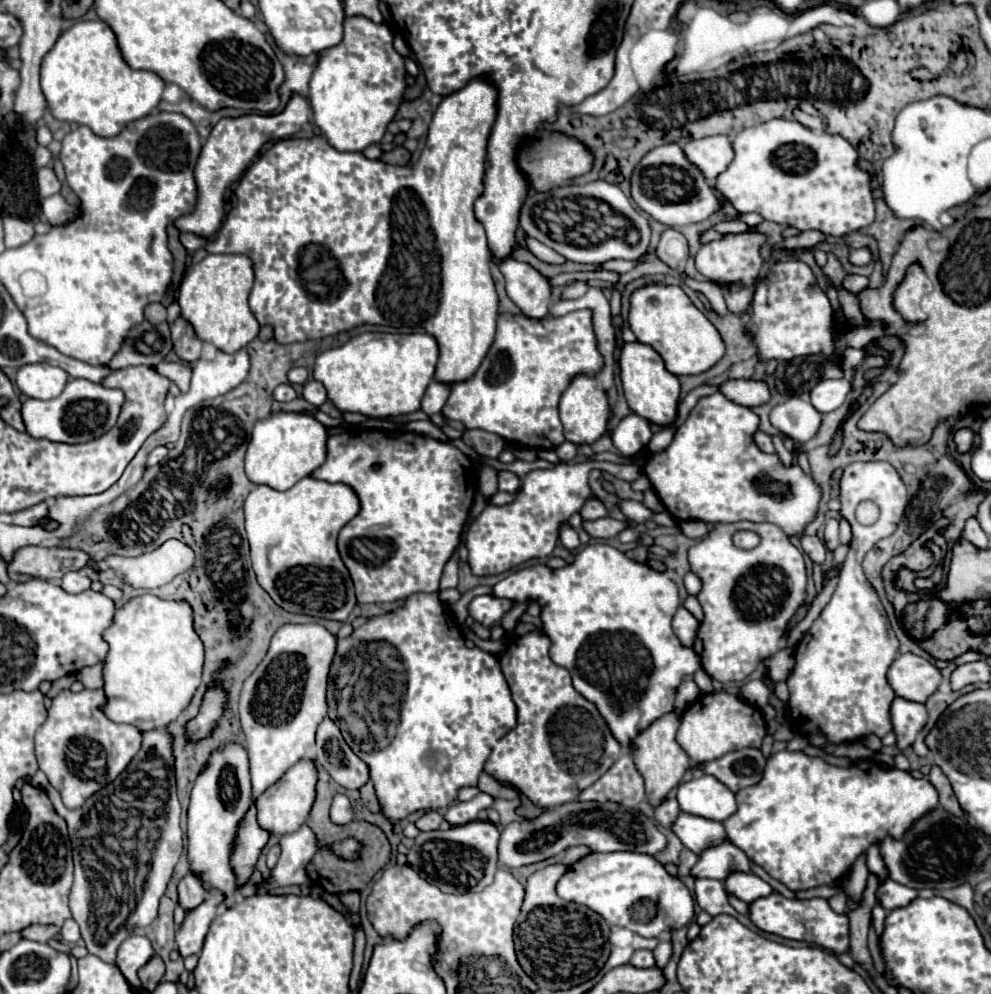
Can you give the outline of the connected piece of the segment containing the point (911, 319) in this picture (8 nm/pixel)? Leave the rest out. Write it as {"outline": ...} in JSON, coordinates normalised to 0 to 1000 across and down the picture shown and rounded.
{"outline":[[[919,265],[913,273],[911,283],[905,287],[901,295],[901,311],[915,323],[915,325],[929,325],[935,317],[929,313],[929,299],[939,295],[941,287],[935,279],[933,271],[927,265]]]}

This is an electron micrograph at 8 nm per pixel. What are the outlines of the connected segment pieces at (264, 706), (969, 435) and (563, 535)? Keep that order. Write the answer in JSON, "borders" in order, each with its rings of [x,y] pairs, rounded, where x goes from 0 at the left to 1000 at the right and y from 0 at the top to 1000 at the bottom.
{"borders":[[[[320,627],[286,629],[261,671],[245,687],[241,717],[251,756],[255,804],[271,794],[318,749],[318,735],[330,719],[330,677],[338,659],[338,639]]],[[[976,430],[966,432],[962,436],[962,444],[964,444],[966,456],[976,456],[980,452],[980,448],[982,448],[982,440],[984,440],[984,436],[980,432],[976,432]]],[[[568,526],[564,530],[564,544],[570,552],[582,552],[584,550],[584,540],[582,540],[582,534],[574,528],[574,526]]]]}

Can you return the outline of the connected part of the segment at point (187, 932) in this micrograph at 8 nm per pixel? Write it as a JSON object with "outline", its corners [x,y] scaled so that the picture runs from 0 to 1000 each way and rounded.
{"outline":[[[209,894],[209,902],[205,904],[205,908],[187,919],[185,929],[177,935],[177,949],[185,963],[203,959],[207,941],[211,937],[211,929],[225,906],[227,906],[227,900],[223,896]]]}

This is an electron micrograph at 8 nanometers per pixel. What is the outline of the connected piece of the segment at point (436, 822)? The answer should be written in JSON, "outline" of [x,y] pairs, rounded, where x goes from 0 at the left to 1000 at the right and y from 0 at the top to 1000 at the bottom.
{"outline":[[[431,816],[427,822],[423,822],[419,826],[419,830],[425,834],[425,836],[437,836],[437,834],[443,834],[447,822],[441,818],[441,816]]]}

